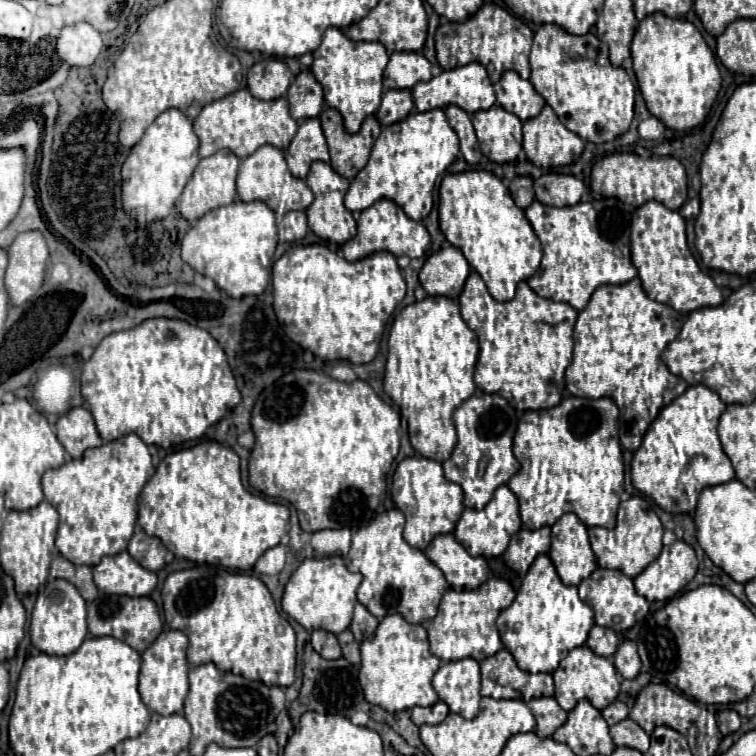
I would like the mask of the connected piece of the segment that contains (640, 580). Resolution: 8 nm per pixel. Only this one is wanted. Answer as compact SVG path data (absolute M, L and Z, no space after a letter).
M674 541L634 579L634 587L648 601L668 601L692 581L696 569L694 549L684 541Z

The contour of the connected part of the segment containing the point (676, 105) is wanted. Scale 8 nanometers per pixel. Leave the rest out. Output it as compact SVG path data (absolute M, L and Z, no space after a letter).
M656 11L644 17L632 39L632 59L638 87L648 111L674 131L688 131L704 121L720 91L720 69L712 49L694 23Z

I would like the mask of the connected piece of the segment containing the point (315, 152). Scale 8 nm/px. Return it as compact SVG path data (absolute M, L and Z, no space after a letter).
M318 117L306 119L298 127L290 147L286 149L286 161L288 161L288 169L292 171L292 175L300 179L306 177L314 161L330 161L326 137L324 137Z

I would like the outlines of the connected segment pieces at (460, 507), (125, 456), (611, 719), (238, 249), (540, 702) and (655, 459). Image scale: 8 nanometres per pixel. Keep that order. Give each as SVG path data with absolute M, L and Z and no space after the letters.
M406 457L398 463L392 477L392 499L396 507L406 515L404 539L418 549L426 549L428 543L442 533L452 533L456 521L464 511L464 493L460 485L448 481L442 471L442 463L426 457Z
M134 433L96 449L86 449L80 459L48 469L42 477L46 501L60 513L56 547L74 565L98 565L104 555L126 551L138 519L138 499L154 465L148 445Z
M614 701L612 705L608 705L608 707L602 711L602 715L604 715L604 719L606 719L608 725L616 725L618 721L622 721L622 719L628 717L628 707L626 707L626 703L622 703L622 701Z
M234 199L230 205L216 207L198 219L182 241L182 259L202 275L208 275L216 285L228 291L230 297L260 295L272 273L272 257L276 251L276 219L274 211L264 201L244 203Z
M538 697L528 703L536 717L536 735L538 737L550 737L560 725L564 725L568 713L560 709L558 701L554 697Z
M692 385L666 405L648 427L640 449L632 459L632 483L652 497L668 513L690 513L698 495L708 485L720 485L736 477L734 467L718 439L718 419L726 405L706 385Z

